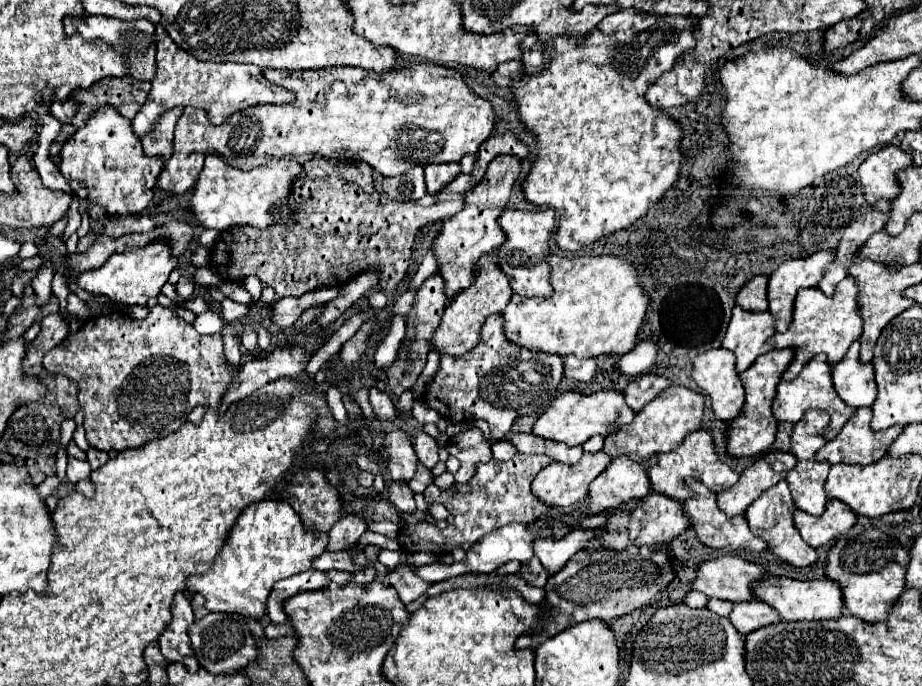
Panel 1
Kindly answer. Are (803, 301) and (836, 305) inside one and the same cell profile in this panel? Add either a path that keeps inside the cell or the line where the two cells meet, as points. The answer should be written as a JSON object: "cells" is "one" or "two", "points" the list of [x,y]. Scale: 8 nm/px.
{"cells":"one","points":[[820,302]]}

